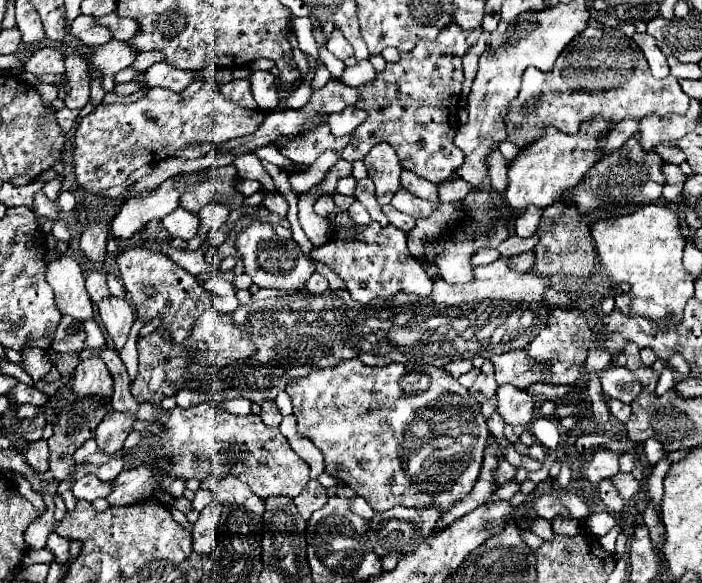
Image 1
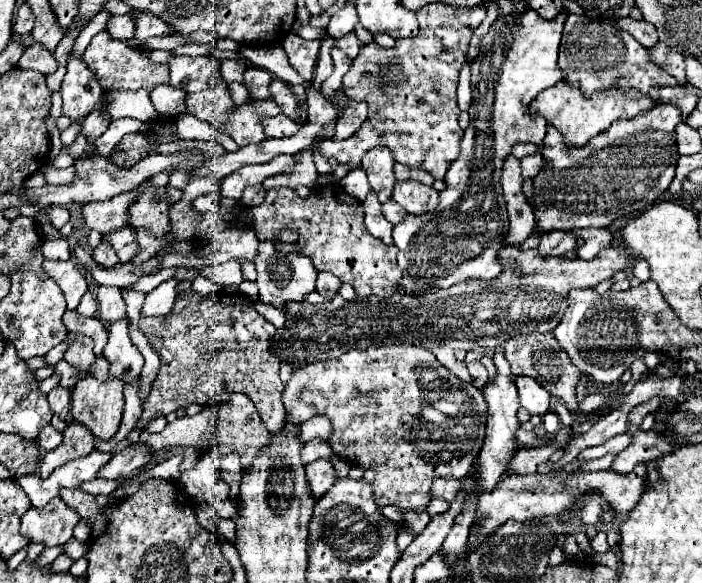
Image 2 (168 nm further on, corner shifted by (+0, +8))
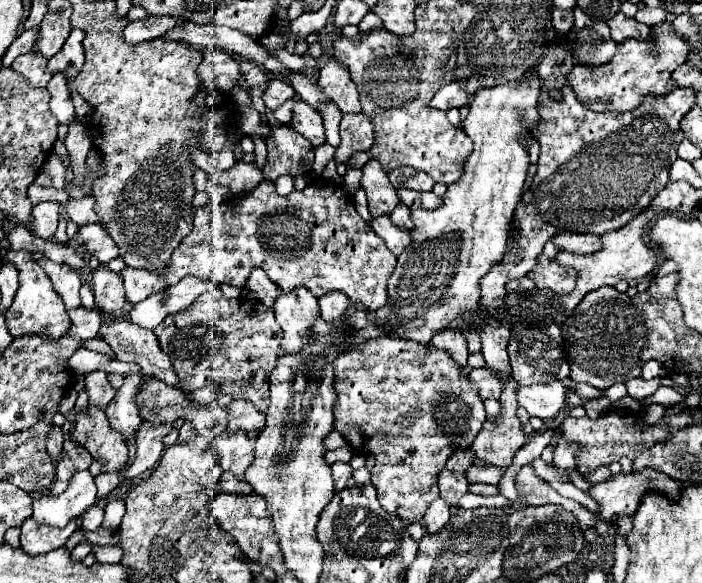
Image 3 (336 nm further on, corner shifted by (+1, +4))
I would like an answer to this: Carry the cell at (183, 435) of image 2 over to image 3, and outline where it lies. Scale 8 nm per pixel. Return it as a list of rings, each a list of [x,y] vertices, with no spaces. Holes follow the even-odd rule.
[[[232,400],[226,406],[228,412],[228,426],[226,426],[226,434],[232,432],[246,432],[246,428],[254,428],[254,430],[262,430],[264,428],[264,416],[258,414],[258,410],[244,400]]]

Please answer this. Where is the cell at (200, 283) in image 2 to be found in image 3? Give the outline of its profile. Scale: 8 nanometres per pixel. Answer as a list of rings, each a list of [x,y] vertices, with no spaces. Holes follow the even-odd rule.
[[[184,276],[178,284],[166,288],[164,292],[158,292],[158,294],[148,296],[146,300],[134,304],[134,308],[130,312],[130,320],[134,320],[142,328],[152,330],[166,316],[182,312],[186,306],[190,306],[200,294],[208,292],[210,288],[212,288],[212,282]]]

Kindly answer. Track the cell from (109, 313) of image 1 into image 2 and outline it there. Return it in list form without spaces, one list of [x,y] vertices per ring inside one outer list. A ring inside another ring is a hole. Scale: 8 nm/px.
[[[125,320],[111,324],[109,342],[105,346],[103,356],[109,362],[111,378],[123,380],[125,384],[133,384],[135,380],[139,380],[139,374],[141,374],[141,368],[143,368],[143,356],[133,346]]]

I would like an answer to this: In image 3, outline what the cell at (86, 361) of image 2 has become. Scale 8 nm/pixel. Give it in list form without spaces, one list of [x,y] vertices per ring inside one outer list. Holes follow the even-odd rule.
[[[92,370],[84,374],[84,384],[86,390],[90,394],[90,402],[94,406],[100,406],[102,410],[106,408],[106,404],[114,398],[114,388],[110,386],[110,382],[106,380],[106,372],[104,370]]]

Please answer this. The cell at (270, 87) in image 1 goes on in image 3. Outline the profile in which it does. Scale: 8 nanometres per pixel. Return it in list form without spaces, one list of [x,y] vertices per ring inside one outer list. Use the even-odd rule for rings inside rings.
[[[294,96],[294,112],[292,112],[292,120],[290,120],[288,126],[292,126],[304,138],[308,138],[312,146],[320,146],[320,144],[326,142],[324,124],[322,124],[320,112],[310,108],[310,104],[306,104],[298,96]]]

